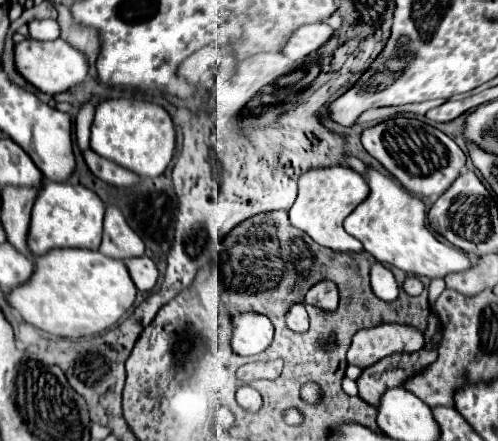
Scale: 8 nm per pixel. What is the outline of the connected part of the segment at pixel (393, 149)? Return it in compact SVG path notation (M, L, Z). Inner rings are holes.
M395 118L367 128L361 136L365 150L377 158L409 192L419 196L441 196L461 174L465 152L441 130L411 118Z

